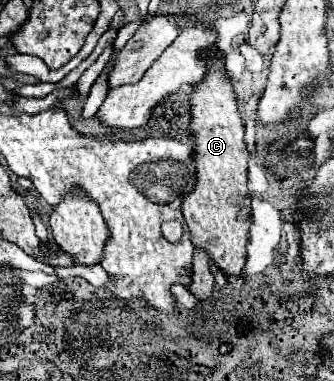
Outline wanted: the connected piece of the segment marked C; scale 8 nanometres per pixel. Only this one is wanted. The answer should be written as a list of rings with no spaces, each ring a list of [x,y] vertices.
[[[220,59],[208,61],[208,73],[200,85],[190,93],[190,133],[196,139],[196,167],[198,167],[198,183],[194,193],[190,193],[182,203],[182,213],[190,229],[190,237],[196,249],[204,251],[210,263],[232,277],[240,277],[248,259],[246,247],[250,243],[250,225],[252,225],[252,209],[250,209],[250,191],[248,191],[248,149],[244,141],[244,123],[238,111],[236,93],[232,89],[230,77],[226,69],[218,63]]]

